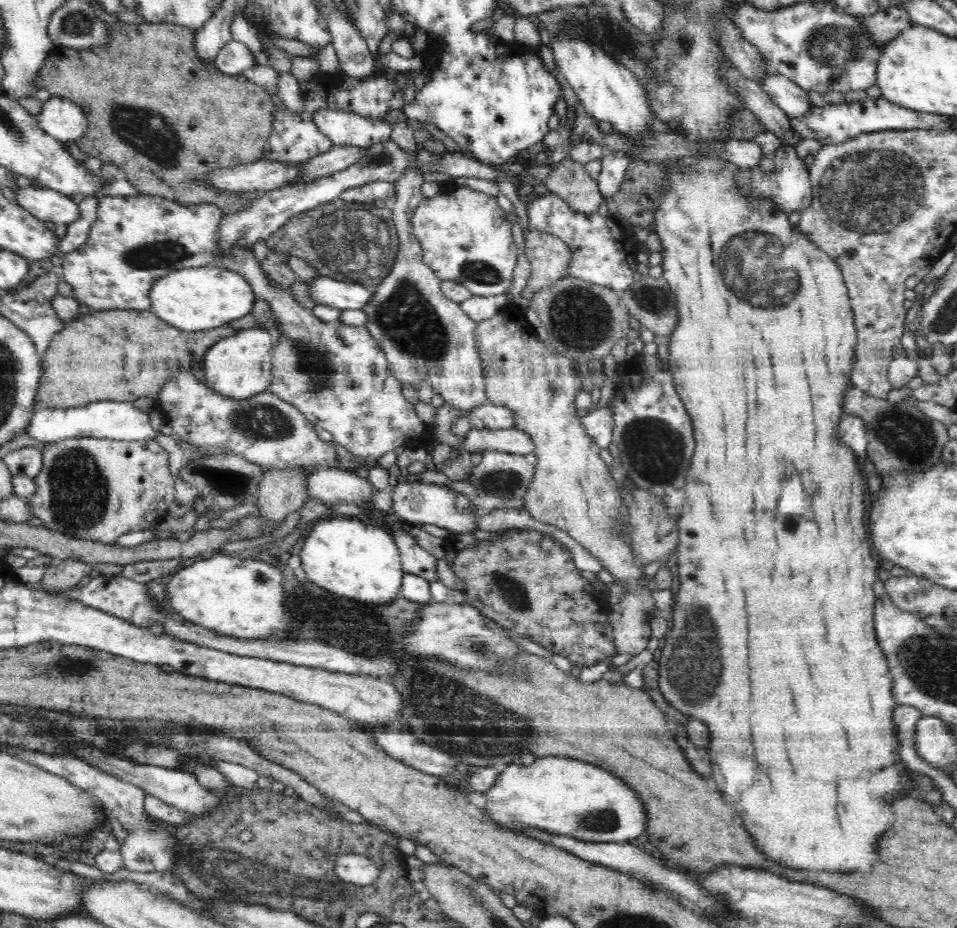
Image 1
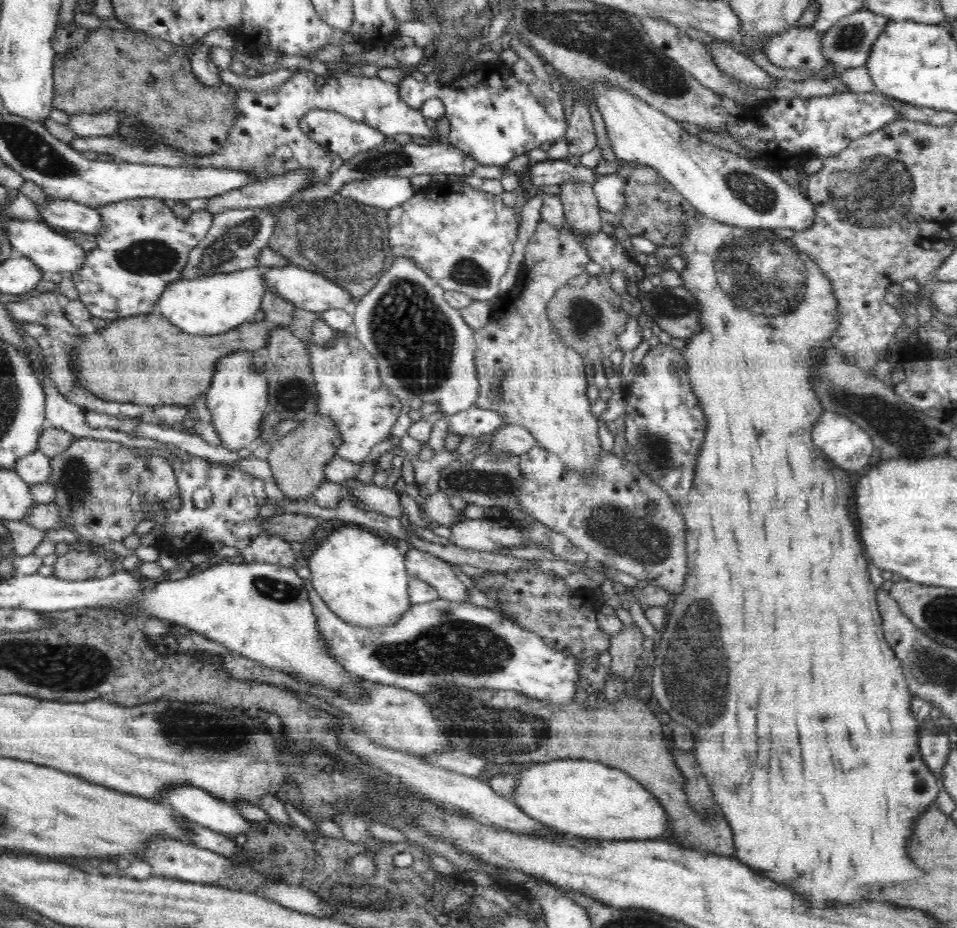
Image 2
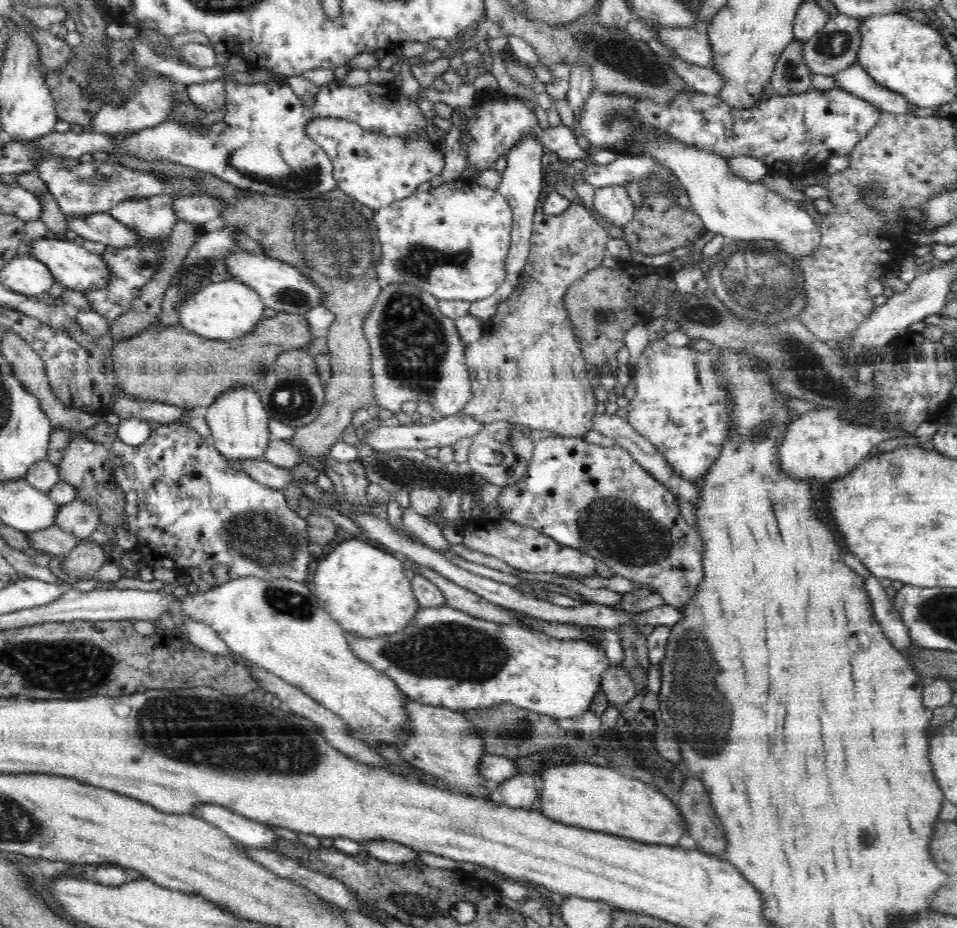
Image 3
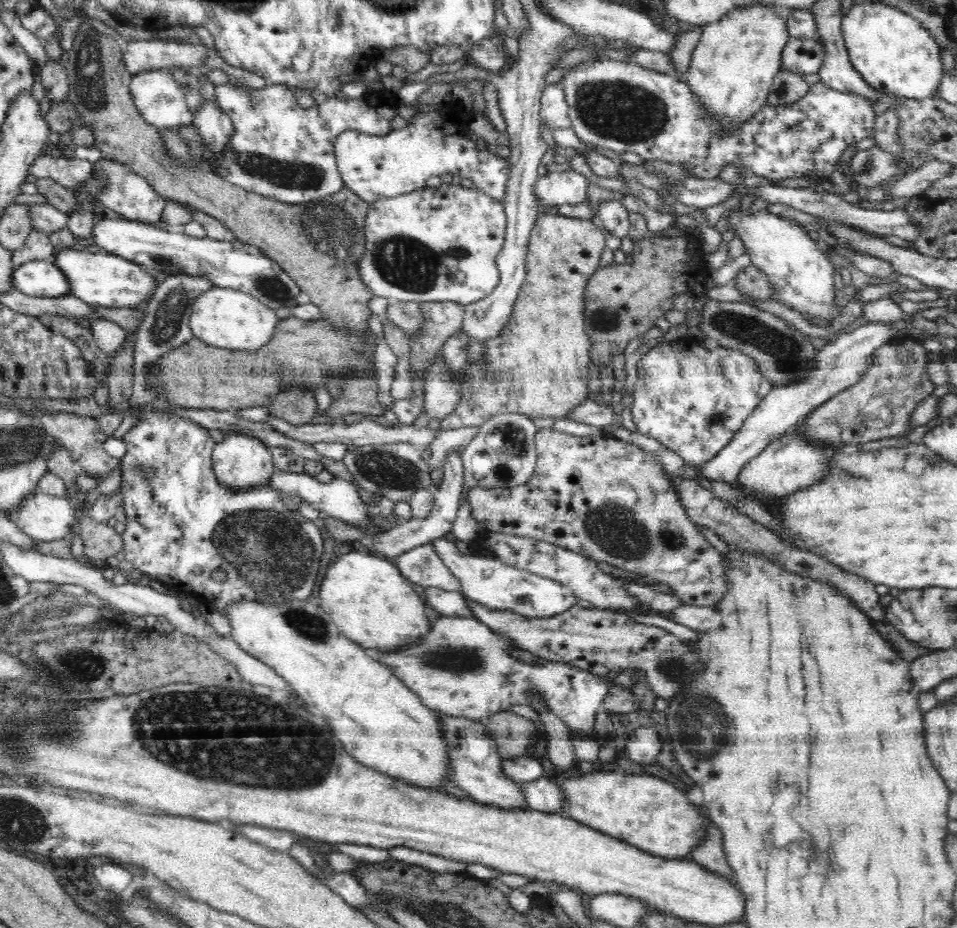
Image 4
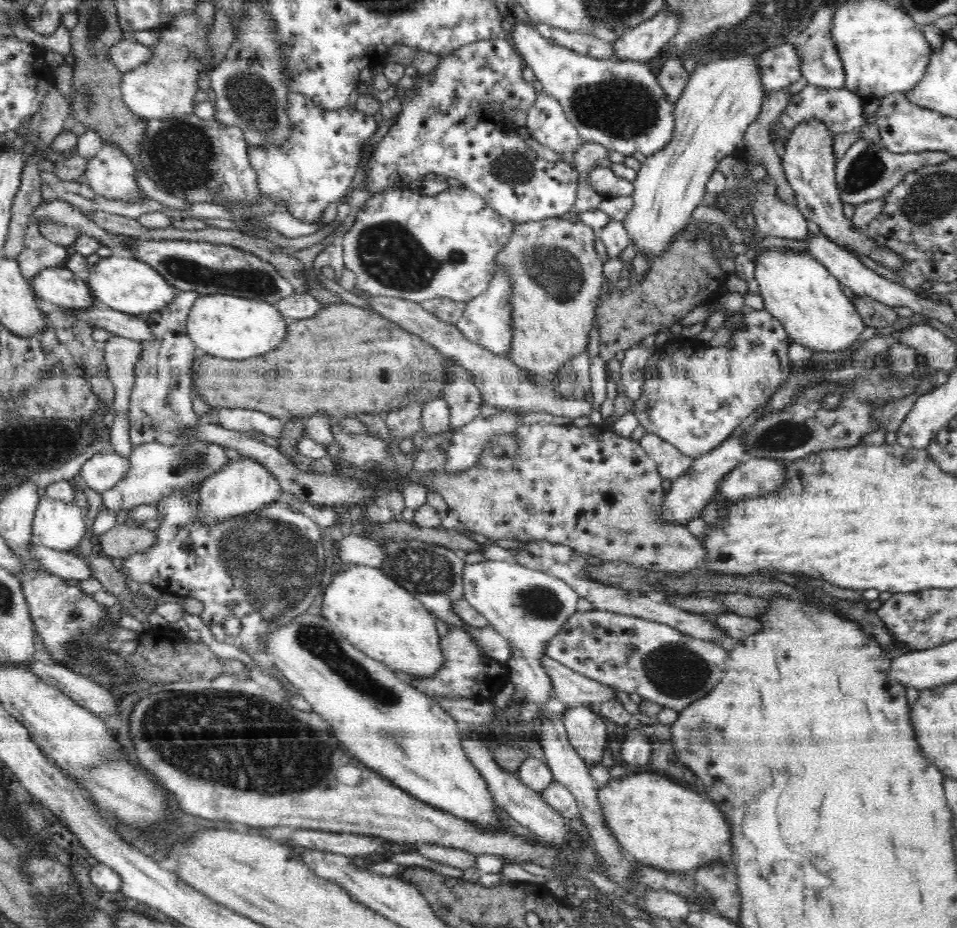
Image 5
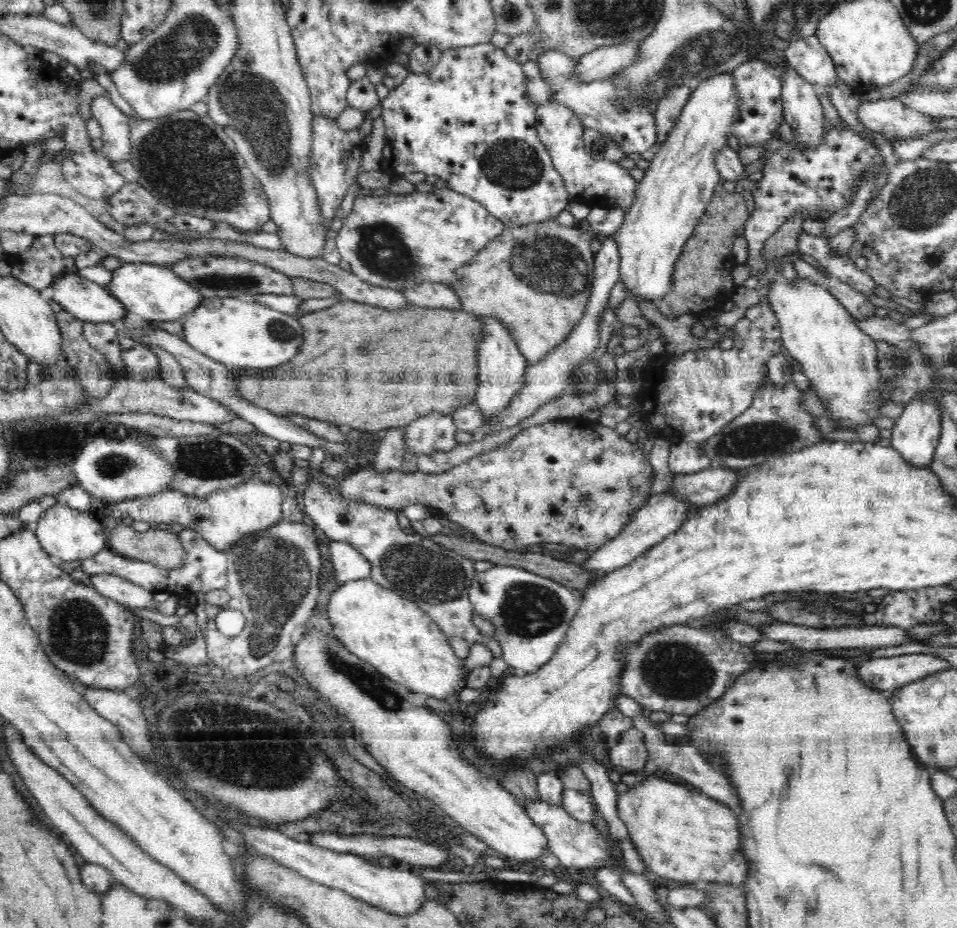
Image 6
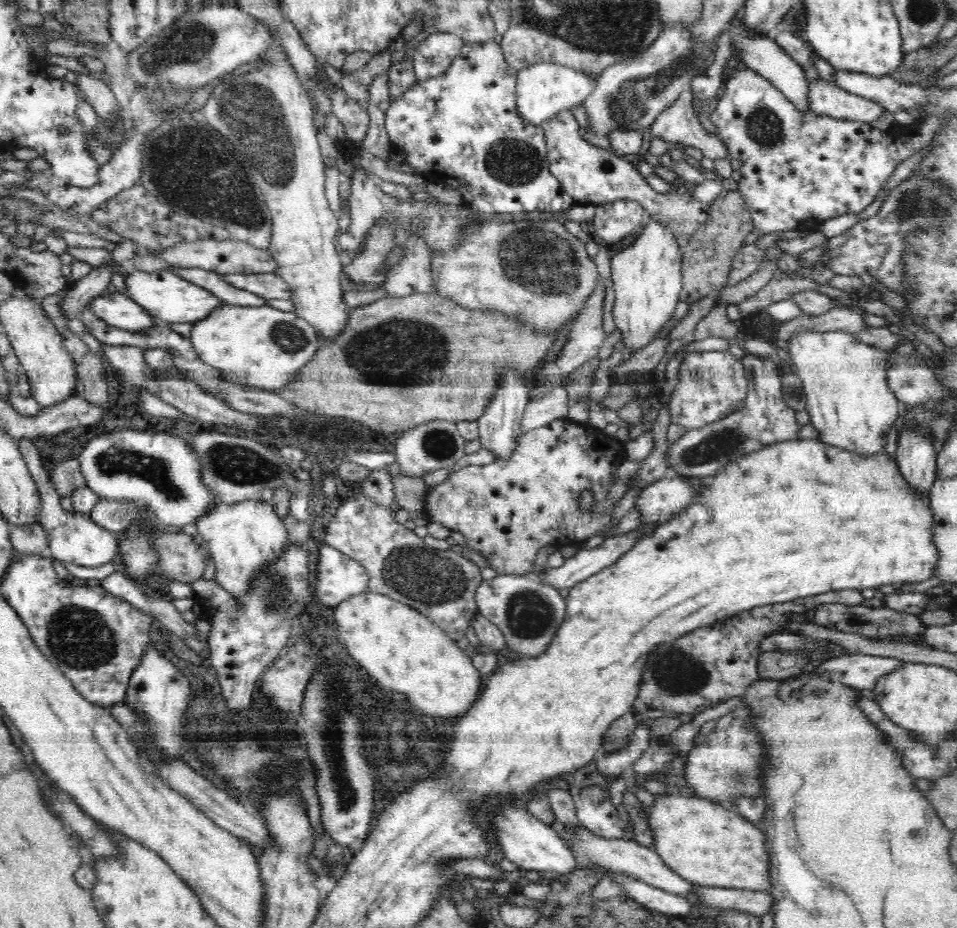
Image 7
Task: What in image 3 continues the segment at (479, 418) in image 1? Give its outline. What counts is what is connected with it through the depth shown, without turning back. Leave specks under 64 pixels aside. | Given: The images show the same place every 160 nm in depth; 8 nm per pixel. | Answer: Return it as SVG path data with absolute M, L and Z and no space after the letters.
M455 414L449 417L443 417L442 419L432 422L432 424L418 424L411 426L398 425L398 426L370 426L368 431L365 428L359 432L360 438L365 441L367 445L370 445L374 452L387 452L397 449L412 449L426 451L429 448L438 448L451 446L455 444L460 438L473 438L485 424L479 424L476 420L471 420L471 417L461 416Z

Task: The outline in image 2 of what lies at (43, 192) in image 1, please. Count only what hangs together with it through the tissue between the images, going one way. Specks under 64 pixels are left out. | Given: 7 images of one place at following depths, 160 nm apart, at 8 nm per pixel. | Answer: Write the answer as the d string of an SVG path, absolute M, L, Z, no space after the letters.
M49 197L46 204L37 208L41 220L55 230L100 234L105 228L96 208L79 205L73 201L56 201Z

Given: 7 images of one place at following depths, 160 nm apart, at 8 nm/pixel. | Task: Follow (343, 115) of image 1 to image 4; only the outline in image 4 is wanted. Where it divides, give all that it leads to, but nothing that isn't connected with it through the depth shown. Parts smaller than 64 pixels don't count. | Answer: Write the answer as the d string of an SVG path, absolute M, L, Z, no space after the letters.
M472 111L453 114L452 127L446 128L442 126L442 113L417 113L406 127L392 129L384 136L353 131L340 134L334 147L337 166L346 188L362 198L362 201L374 203L418 191L426 186L429 178L452 172L452 176L472 179L477 190L482 190L495 201L504 202L509 194L513 164L506 155L496 158L494 154L476 148L476 142L472 142L474 134L469 130L474 117Z

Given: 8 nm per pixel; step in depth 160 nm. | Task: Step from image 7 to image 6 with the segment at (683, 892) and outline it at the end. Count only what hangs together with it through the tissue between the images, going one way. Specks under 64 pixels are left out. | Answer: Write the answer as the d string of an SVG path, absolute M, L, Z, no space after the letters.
M546 801L530 802L525 805L525 810L533 819L534 823L544 830L548 835L549 846L562 866L572 868L593 868L593 866L602 866L606 860L610 860L610 846L606 842L606 838L602 831L598 831L596 827L589 822L580 822L578 819L570 816L560 805L552 805Z

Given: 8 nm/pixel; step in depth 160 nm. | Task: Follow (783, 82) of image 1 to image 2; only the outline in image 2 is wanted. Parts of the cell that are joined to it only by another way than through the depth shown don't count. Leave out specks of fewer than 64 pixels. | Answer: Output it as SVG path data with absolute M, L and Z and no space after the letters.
M716 39L711 45L706 44L706 47L720 70L745 84L766 90L770 88L770 82L775 80L766 70L757 66L742 53L736 53L727 41Z

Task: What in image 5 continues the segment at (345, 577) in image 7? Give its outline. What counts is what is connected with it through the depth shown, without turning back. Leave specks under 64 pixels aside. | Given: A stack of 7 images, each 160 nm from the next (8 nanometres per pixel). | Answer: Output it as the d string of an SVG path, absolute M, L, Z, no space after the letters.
M349 534L340 540L340 558L352 566L380 568L383 562L383 549L378 542L362 535Z

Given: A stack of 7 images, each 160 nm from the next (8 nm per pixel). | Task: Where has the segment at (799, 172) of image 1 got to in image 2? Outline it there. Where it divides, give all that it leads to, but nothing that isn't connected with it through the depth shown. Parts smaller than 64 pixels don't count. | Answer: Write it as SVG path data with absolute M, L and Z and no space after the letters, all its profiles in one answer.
M596 81L591 96L605 122L608 138L620 161L654 168L708 221L734 229L792 229L802 233L814 226L812 202L800 188L782 180L779 172L759 168L746 158L710 145L682 130L678 121L628 93L624 87Z

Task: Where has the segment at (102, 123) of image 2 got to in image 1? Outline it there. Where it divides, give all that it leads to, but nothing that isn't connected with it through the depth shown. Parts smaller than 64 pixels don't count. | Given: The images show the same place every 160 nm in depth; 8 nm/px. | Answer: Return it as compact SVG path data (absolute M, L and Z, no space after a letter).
M51 96L43 102L40 113L33 117L46 134L62 143L75 141L87 132L88 119L82 107L62 97Z

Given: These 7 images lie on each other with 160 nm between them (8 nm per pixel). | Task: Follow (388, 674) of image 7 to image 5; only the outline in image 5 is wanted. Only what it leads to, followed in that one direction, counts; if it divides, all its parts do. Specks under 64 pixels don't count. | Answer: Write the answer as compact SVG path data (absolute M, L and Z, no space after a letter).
M352 566L338 570L323 592L321 614L359 652L383 662L405 679L433 679L445 668L436 618L412 593L382 572L381 568Z

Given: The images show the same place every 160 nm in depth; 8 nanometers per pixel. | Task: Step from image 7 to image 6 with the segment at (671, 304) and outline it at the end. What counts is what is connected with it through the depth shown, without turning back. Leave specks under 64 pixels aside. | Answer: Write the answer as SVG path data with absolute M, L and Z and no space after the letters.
M731 72L720 73L704 79L693 91L688 102L682 108L680 116L670 130L666 140L655 149L654 160L645 176L638 182L634 204L628 210L625 224L615 235L619 254L619 278L626 284L626 288L638 296L648 300L662 301L673 286L673 272L678 257L687 241L693 236L695 227L702 220L706 206L714 198L714 189L720 183L721 175L716 169L716 152L728 146L730 136L730 122L737 113L734 81Z

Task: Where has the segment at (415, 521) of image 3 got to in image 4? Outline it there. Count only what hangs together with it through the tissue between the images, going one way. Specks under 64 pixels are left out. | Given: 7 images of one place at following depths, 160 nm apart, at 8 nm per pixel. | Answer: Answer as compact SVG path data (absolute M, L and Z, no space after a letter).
M446 537L434 539L431 543L450 572L460 581L460 592L490 609L512 610L520 615L540 618L560 614L576 605L576 594L564 584L512 568L495 556L488 558L482 555L466 555L458 551L456 545Z

